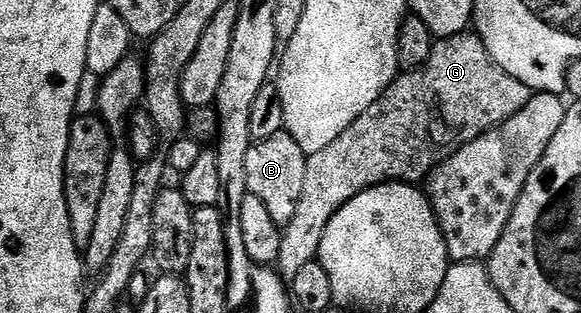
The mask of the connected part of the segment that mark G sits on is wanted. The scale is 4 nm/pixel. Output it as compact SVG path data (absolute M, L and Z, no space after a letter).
M464 32L457 36L438 39L433 52L429 52L429 60L425 60L425 64L421 68L400 73L399 77L392 80L389 84L389 88L385 88L382 96L377 100L373 100L373 104L369 104L369 108L365 108L365 112L361 112L361 116L357 116L357 120L353 120L353 124L349 124L349 128L345 128L345 132L341 132L341 136L337 136L337 140L333 140L333 144L328 144L326 148L321 148L321 152L313 152L307 155L305 184L301 184L301 200L297 200L297 212L293 212L293 220L289 220L289 224L282 227L281 230L281 252L279 253L279 261L277 263L279 277L284 280L290 280L293 276L297 276L297 271L304 264L309 264L318 259L319 249L321 248L321 236L325 232L329 220L346 202L353 200L353 196L357 196L374 186L384 186L386 182L419 184L424 180L430 179L431 171L439 167L446 158L453 156L461 148L465 148L465 144L477 140L484 132L490 130L491 127L499 126L505 120L517 116L517 112L521 112L521 108L525 108L525 104L529 104L532 93L528 86L521 84L521 80L513 80L513 76L509 76L509 72L505 72L505 68L498 66L493 60L493 56L489 56L489 52L482 40L479 39L478 34Z

